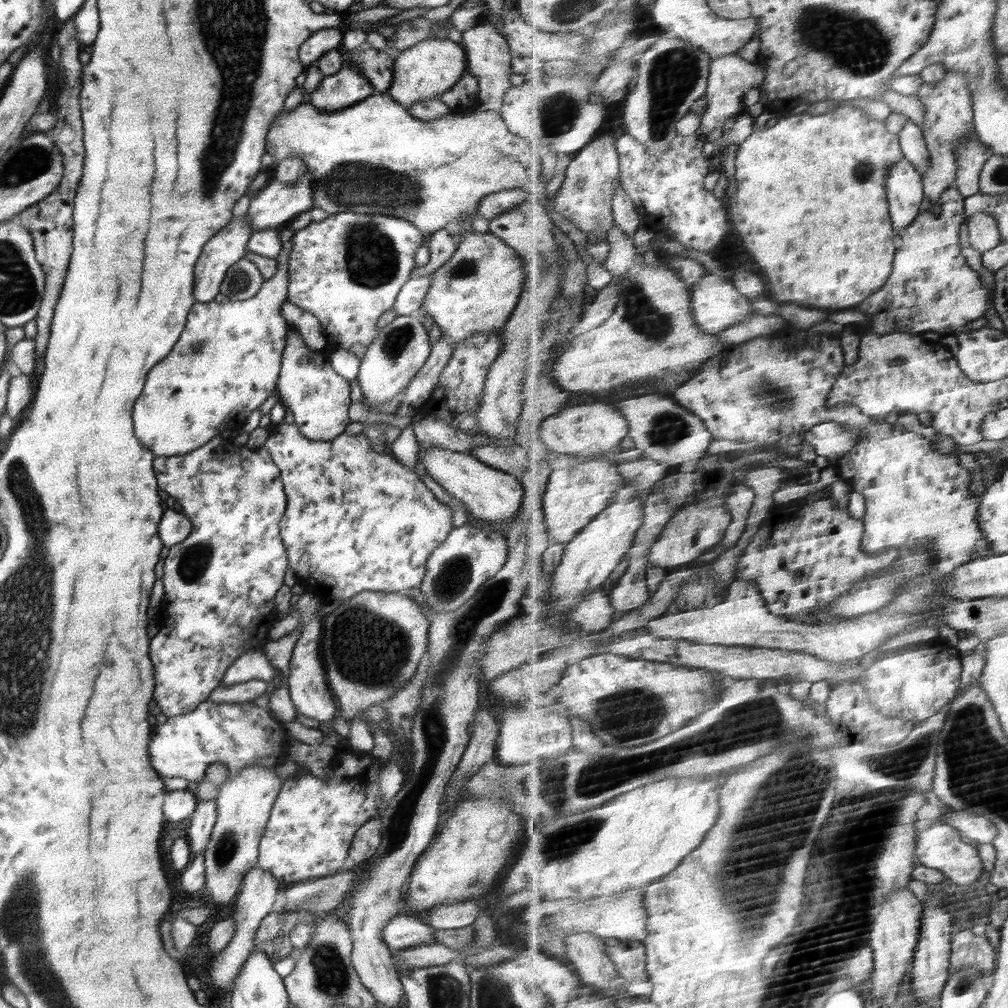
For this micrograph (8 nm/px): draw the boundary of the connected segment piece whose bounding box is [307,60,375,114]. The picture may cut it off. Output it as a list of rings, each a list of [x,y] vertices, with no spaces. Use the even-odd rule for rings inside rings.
[[[350,62],[333,75],[324,75],[318,88],[307,97],[307,102],[318,112],[330,114],[361,102],[374,95],[372,83],[362,75],[362,71]]]

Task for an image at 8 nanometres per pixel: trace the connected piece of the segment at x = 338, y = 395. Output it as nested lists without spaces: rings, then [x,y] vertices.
[[[289,324],[276,393],[280,402],[292,411],[300,433],[309,440],[329,442],[345,433],[346,426],[351,422],[348,418],[350,384],[327,367],[328,360],[329,349],[311,350],[303,342],[298,330]]]

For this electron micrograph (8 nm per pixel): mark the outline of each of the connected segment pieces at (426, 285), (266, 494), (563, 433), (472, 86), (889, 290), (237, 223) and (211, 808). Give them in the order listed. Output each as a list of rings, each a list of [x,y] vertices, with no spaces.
[[[432,273],[427,276],[411,276],[398,292],[393,309],[398,316],[419,314],[432,284]]]
[[[217,435],[215,438],[212,438],[207,444],[204,444],[201,448],[196,448],[186,454],[183,455],[174,455],[174,456],[155,456],[153,460],[153,469],[154,474],[157,478],[157,485],[159,486],[159,490],[162,490],[165,494],[165,497],[169,499],[171,503],[176,503],[180,508],[182,508],[182,513],[192,521],[192,532],[184,539],[182,542],[175,544],[173,547],[170,547],[169,554],[164,558],[164,575],[162,576],[162,582],[164,583],[164,596],[160,603],[160,608],[162,608],[162,612],[160,612],[160,620],[159,626],[160,629],[158,633],[150,638],[150,648],[149,648],[149,658],[152,660],[152,666],[154,666],[154,694],[153,699],[156,700],[157,706],[160,707],[162,714],[165,714],[167,717],[178,716],[181,714],[186,714],[192,712],[200,704],[202,701],[208,699],[210,696],[210,692],[214,690],[214,688],[218,687],[222,679],[224,678],[226,670],[228,667],[242,654],[250,651],[251,649],[261,647],[268,639],[269,639],[269,630],[270,624],[277,620],[277,609],[275,608],[276,603],[274,602],[274,598],[279,588],[284,585],[284,574],[289,568],[288,566],[288,556],[286,556],[286,547],[282,542],[282,538],[280,538],[280,519],[282,519],[282,515],[284,515],[284,511],[286,510],[287,498],[284,492],[284,486],[282,484],[282,480],[280,478],[279,468],[272,462],[272,458],[270,456],[270,452],[266,450],[266,448],[261,447],[258,449],[248,449],[242,445],[235,445],[233,442],[223,443],[222,436]]]
[[[596,402],[596,404],[582,404],[563,410],[548,418],[542,424],[542,440],[553,451],[553,458],[562,462],[562,458],[572,458],[574,454],[584,456],[600,456],[622,444],[622,440],[630,434],[628,417],[612,402]]]
[[[466,70],[462,78],[444,91],[439,96],[439,99],[450,111],[457,111],[463,108],[474,111],[480,105],[478,84],[478,79],[470,71]]]
[[[952,186],[938,202],[938,216],[926,211],[912,226],[902,230],[902,246],[898,248],[892,278],[876,296],[857,306],[861,312],[868,312],[865,315],[874,333],[880,336],[898,332],[920,335],[934,331],[946,336],[984,318],[990,303],[994,303],[995,290],[982,285],[980,272],[972,268],[964,255],[962,228],[969,220],[966,199],[957,186]]]
[[[245,216],[244,218],[232,218],[224,228],[216,231],[214,236],[210,237],[210,241],[204,244],[198,262],[196,262],[196,270],[193,272],[193,295],[196,302],[206,304],[214,301],[216,294],[219,293],[220,283],[226,275],[226,270],[242,259],[247,251],[248,239],[252,233],[252,227]]]
[[[197,800],[194,813],[188,819],[190,822],[185,827],[186,832],[182,831],[188,839],[193,857],[200,851],[205,851],[216,818],[217,803],[215,800]]]

